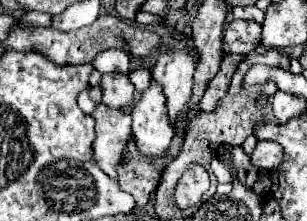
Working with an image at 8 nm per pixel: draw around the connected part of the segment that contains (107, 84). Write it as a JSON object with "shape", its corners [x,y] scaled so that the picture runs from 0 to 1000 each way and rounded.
{"shape":[[[391,335],[332,344],[326,398],[332,398],[332,462],[352,489],[417,507],[423,480],[436,471],[436,389],[417,362],[417,344],[391,344]]]}

